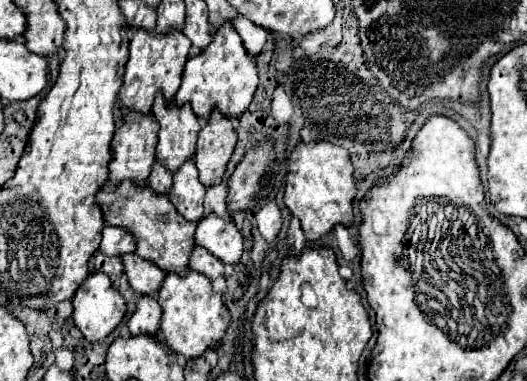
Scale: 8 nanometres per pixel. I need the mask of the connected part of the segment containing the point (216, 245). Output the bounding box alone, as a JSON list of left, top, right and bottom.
[196,214,242,264]

